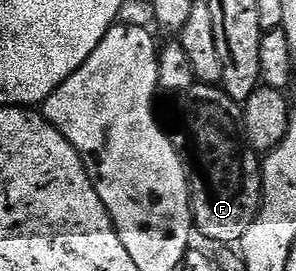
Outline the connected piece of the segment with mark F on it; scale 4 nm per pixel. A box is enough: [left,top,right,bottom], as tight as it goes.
[166,82,262,246]

